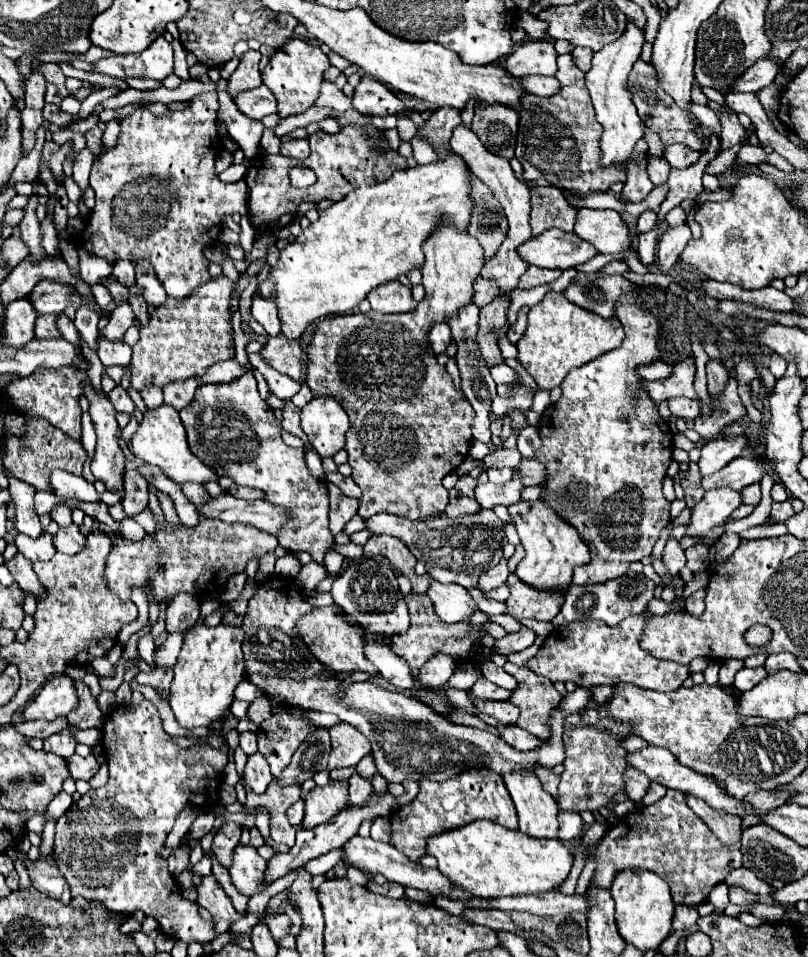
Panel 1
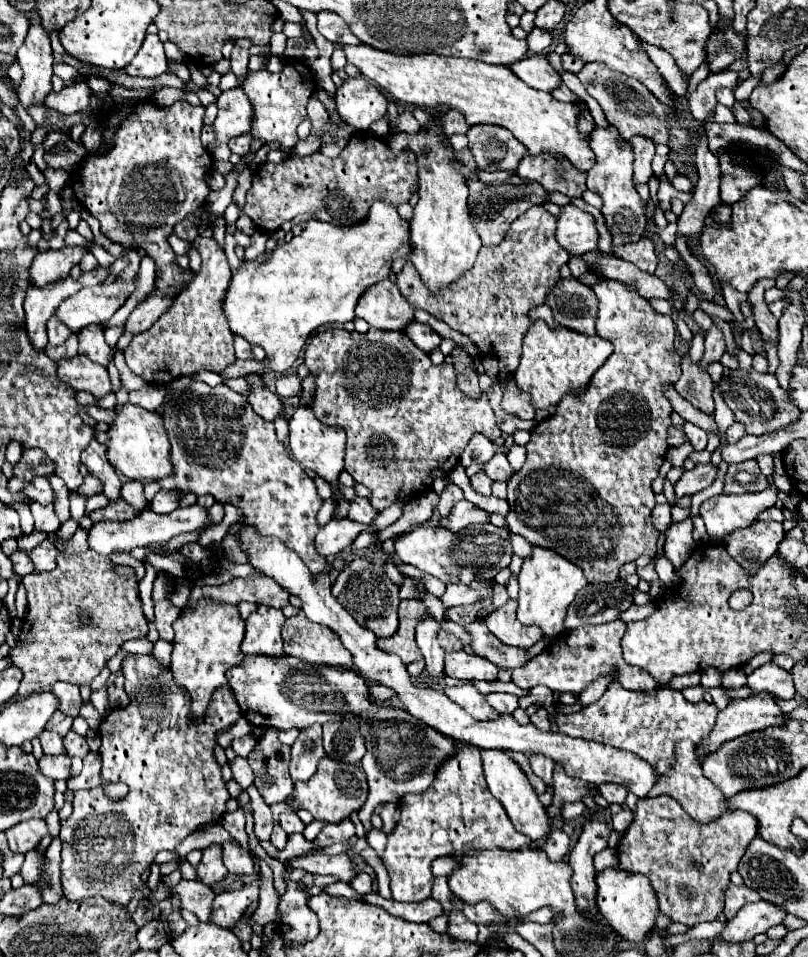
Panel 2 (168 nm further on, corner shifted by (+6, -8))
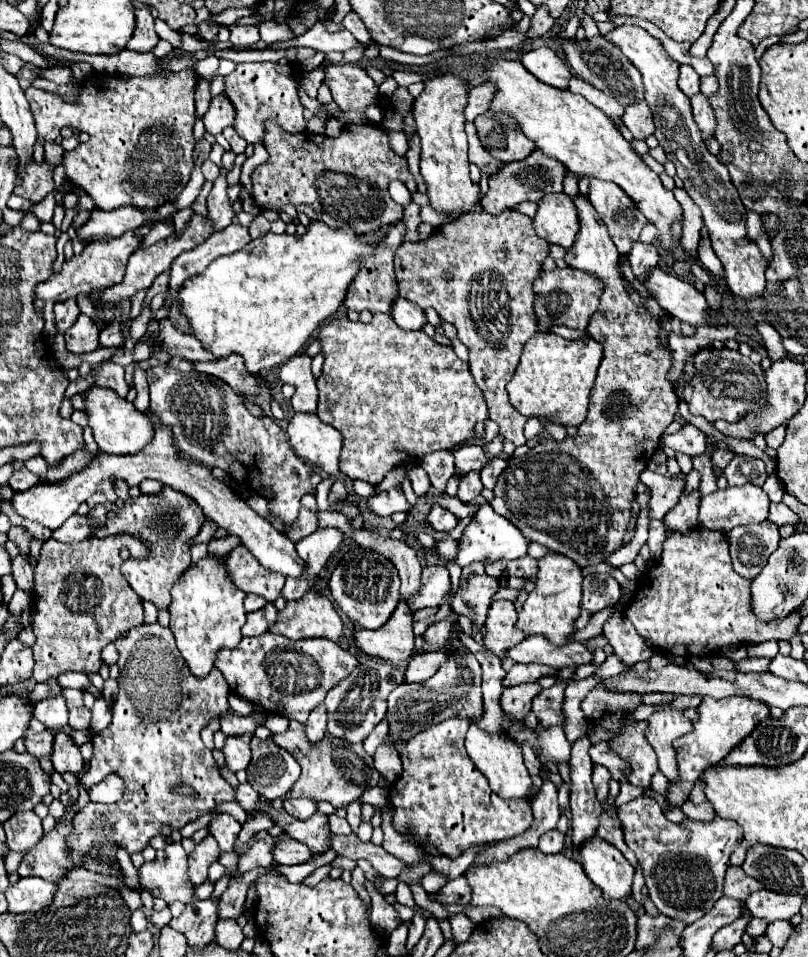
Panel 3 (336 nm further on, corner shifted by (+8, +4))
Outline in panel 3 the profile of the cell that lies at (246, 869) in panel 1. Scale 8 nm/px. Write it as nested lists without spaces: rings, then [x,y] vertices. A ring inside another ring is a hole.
[[[220,814],[210,820],[210,832],[216,838],[220,850],[234,850],[234,842],[240,832],[240,822],[234,820],[230,814]]]

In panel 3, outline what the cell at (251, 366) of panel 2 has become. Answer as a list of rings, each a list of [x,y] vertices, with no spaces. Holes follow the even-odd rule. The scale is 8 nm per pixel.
[[[168,318],[160,320],[160,336],[156,338],[154,346],[158,350],[166,350],[170,356],[182,356],[192,362],[216,360],[216,356],[210,350],[206,350],[196,336],[174,330],[174,326],[170,324]]]

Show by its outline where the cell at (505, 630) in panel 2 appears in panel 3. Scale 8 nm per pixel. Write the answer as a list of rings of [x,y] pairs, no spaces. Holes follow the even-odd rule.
[[[498,600],[492,602],[486,618],[486,636],[484,636],[484,646],[494,652],[496,656],[504,658],[504,652],[524,640],[522,632],[516,628],[516,608],[510,600]]]

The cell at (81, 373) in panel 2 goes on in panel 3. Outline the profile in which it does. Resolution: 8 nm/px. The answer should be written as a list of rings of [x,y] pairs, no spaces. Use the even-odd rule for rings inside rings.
[[[98,362],[98,364],[92,364],[90,366],[90,372],[94,376],[96,386],[110,388],[118,396],[122,396],[122,398],[128,394],[130,388],[128,388],[128,384],[124,380],[124,368],[120,364],[114,364],[114,362]]]

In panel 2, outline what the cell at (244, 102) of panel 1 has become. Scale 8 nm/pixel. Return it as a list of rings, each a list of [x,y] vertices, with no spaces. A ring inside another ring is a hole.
[[[232,88],[222,92],[222,96],[216,100],[218,116],[214,120],[214,132],[216,132],[216,148],[213,156],[216,160],[229,161],[232,154],[228,147],[228,140],[232,136],[248,134],[250,120],[252,120],[252,104],[248,104],[248,96],[244,96],[242,88]]]

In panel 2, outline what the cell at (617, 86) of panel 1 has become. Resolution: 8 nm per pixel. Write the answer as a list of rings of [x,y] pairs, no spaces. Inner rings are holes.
[[[596,128],[592,132],[592,150],[596,152],[596,164],[586,176],[586,186],[602,198],[602,214],[606,218],[606,228],[612,236],[612,246],[638,242],[646,232],[644,202],[632,184],[634,153],[630,144],[610,128]]]

